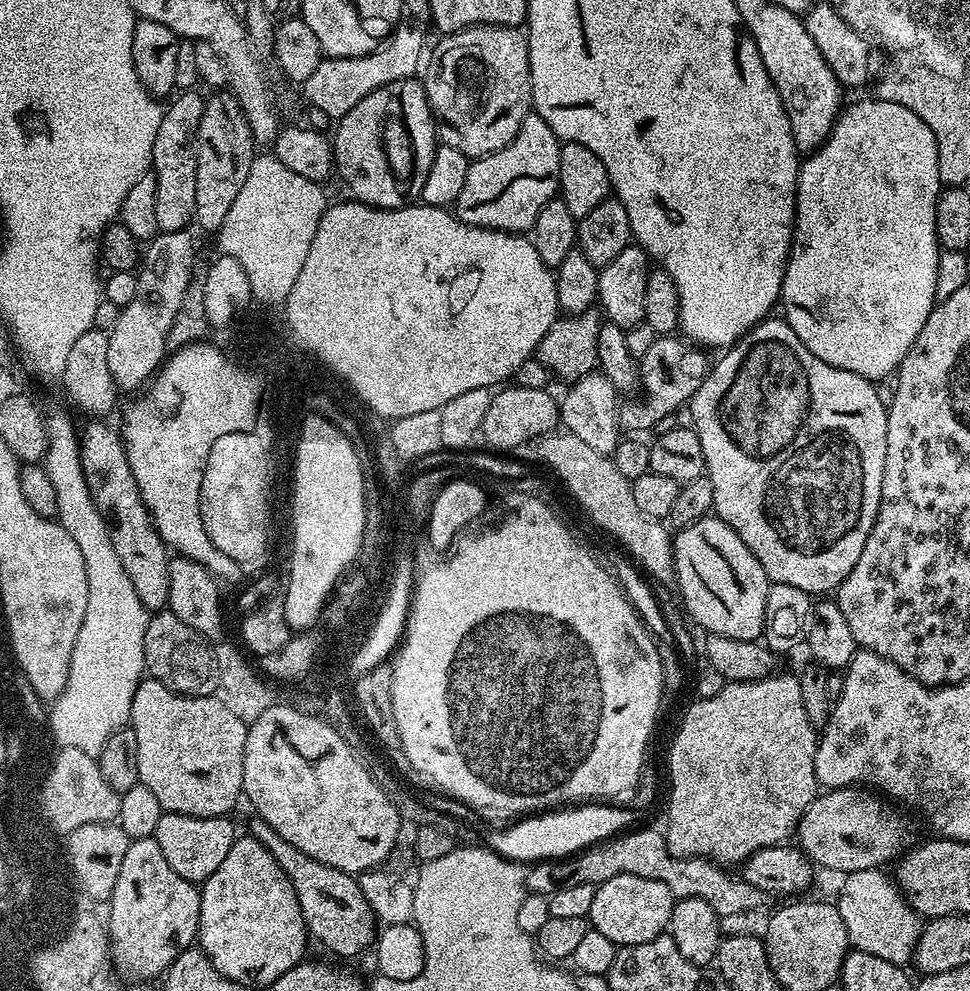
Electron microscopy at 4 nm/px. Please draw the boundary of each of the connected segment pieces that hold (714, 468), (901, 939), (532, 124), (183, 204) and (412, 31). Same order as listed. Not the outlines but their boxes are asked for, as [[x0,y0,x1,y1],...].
[[690,318,888,594],[834,867,922,965],[454,114,561,233],[150,90,204,232],[302,22,425,118]]

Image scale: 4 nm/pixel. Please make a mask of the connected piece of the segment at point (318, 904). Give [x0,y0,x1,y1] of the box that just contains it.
[250,818,378,958]

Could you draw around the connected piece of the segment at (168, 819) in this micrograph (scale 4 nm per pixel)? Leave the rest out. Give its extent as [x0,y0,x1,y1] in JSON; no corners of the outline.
[154,811,238,886]

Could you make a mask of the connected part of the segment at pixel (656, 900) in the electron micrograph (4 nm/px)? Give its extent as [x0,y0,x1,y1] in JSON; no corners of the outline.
[587,874,674,948]

